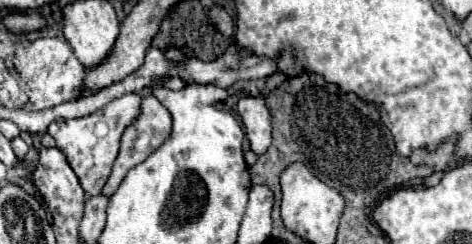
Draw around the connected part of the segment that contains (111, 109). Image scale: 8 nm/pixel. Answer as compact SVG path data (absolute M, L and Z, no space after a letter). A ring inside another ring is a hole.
M125 94L89 116L73 118L73 120L61 118L61 120L55 120L49 124L49 134L55 138L57 148L67 156L73 172L77 174L77 178L87 194L91 194L91 196L101 194L101 188L105 186L105 182L111 174L113 162L119 154L121 134L125 132L127 126L131 126L137 120L139 114L141 114L141 96ZM79 134L83 136L85 142L79 142Z

